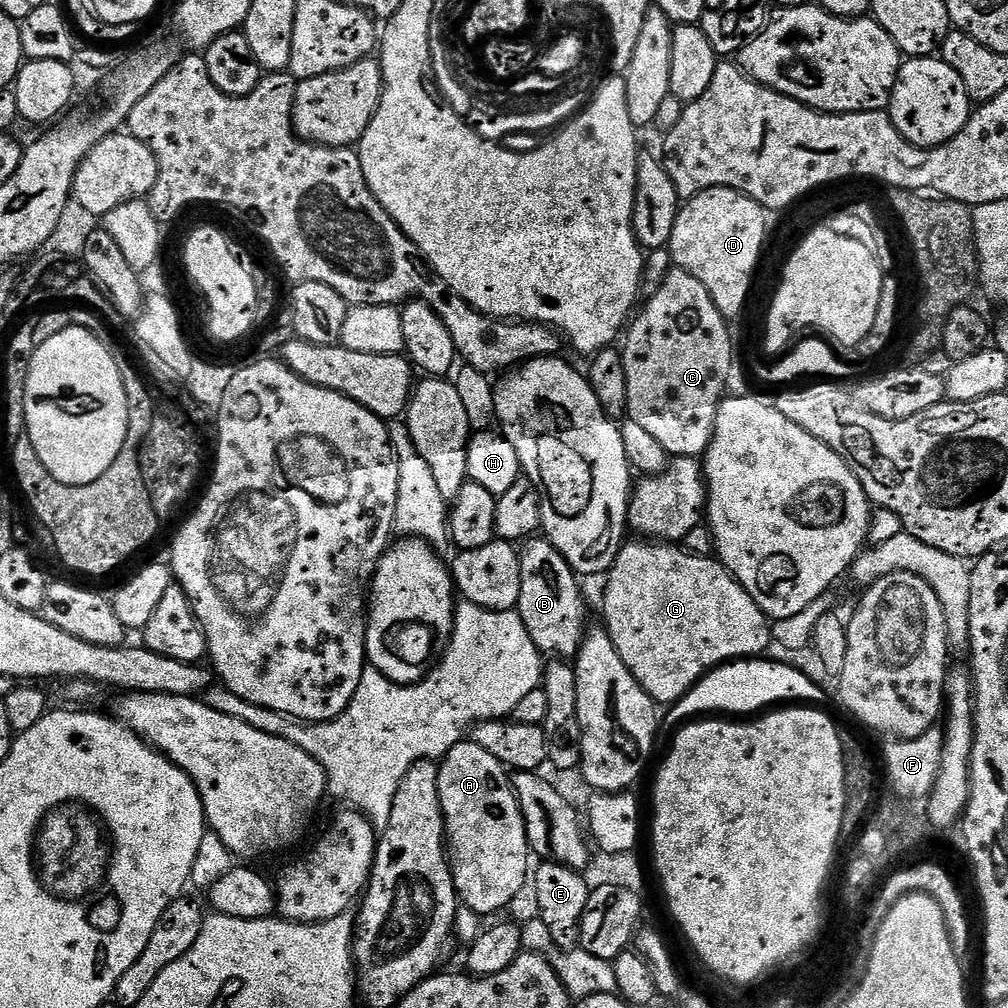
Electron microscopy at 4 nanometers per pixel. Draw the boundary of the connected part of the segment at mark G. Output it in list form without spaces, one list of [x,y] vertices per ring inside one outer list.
[[[640,542],[644,544],[625,543],[621,547],[620,553],[616,556],[616,563],[613,564],[611,572],[607,573],[606,581],[608,585],[604,588],[604,620],[603,627],[608,629],[610,638],[614,642],[614,646],[618,650],[618,654],[622,658],[622,662],[626,662],[626,666],[630,670],[632,677],[642,686],[642,690],[657,705],[671,706],[677,700],[682,699],[697,680],[705,675],[709,670],[718,668],[722,664],[729,663],[741,658],[756,658],[764,652],[773,643],[773,629],[770,627],[769,617],[754,602],[754,598],[750,598],[750,594],[740,583],[732,576],[731,572],[720,563],[716,558],[698,558],[691,556],[689,552],[685,552],[683,547],[677,546],[672,542]]]

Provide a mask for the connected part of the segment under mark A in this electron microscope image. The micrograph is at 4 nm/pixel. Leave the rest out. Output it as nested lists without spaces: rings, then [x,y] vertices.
[[[468,743],[454,745],[439,761],[438,798],[440,809],[444,812],[446,848],[450,853],[450,871],[459,903],[476,913],[477,917],[485,918],[491,912],[502,911],[523,890],[527,880],[529,883],[530,845],[509,769],[500,764],[498,758],[494,758],[494,754],[487,752],[480,743]]]

